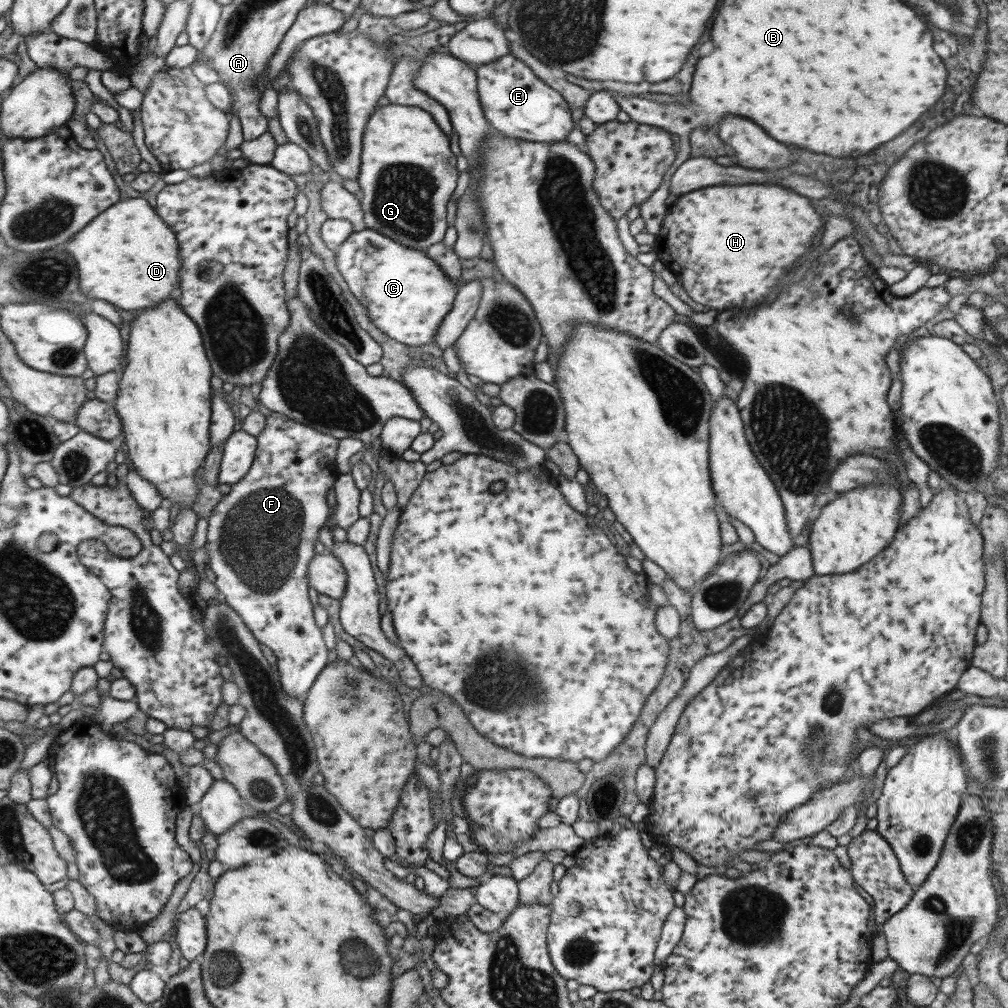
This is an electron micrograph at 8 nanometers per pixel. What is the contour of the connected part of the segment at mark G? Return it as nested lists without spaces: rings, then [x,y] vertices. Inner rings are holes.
[[[392,103],[379,106],[368,120],[370,122],[366,124],[362,136],[361,166],[357,178],[362,194],[364,223],[406,247],[426,250],[442,241],[449,227],[446,208],[458,180],[456,156],[450,152],[449,136],[436,126],[428,111],[418,106]],[[420,170],[426,174],[422,176]]]

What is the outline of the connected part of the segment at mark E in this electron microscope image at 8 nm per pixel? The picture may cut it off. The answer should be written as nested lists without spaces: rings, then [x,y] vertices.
[[[508,54],[475,67],[475,71],[484,116],[504,136],[528,142],[556,144],[564,142],[570,130],[576,126],[564,96],[539,79],[522,59]]]

